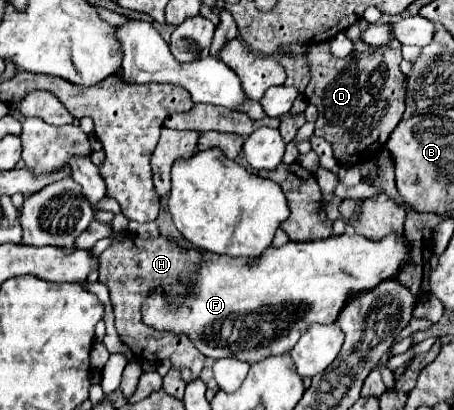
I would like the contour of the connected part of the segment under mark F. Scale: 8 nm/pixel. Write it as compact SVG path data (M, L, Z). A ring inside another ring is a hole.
M357 233L331 235L327 239L307 243L289 241L283 247L269 247L265 251L265 257L261 257L253 265L247 265L243 259L231 259L225 255L201 251L201 267L197 271L195 281L191 283L187 299L183 299L177 305L163 297L163 289L155 289L143 301L141 317L145 325L157 331L187 335L205 357L237 357L239 361L257 363L265 357L287 353L309 325L335 323L351 295L375 289L375 285L379 285L381 281L397 279L399 271L405 269L409 263L411 245L405 239L405 235L397 233L391 233L379 241L371 241Z

